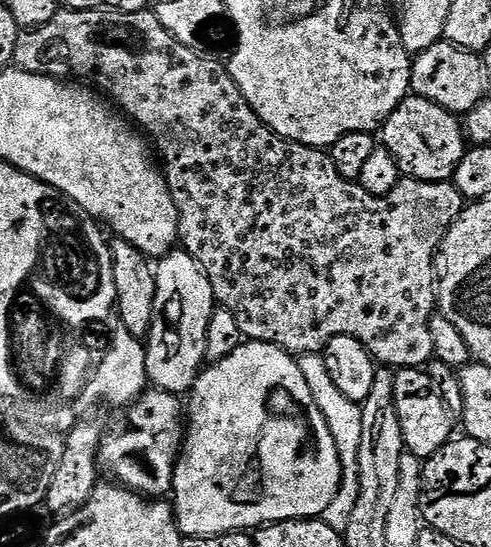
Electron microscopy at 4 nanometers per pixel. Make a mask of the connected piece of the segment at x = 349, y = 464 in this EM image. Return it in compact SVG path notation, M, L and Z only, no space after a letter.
M323 353L302 354L301 368L305 375L305 383L309 383L309 391L313 391L315 405L321 411L325 423L333 435L333 441L337 443L337 455L341 459L343 478L339 484L339 490L333 499L333 503L329 503L329 507L325 507L321 518L329 527L341 531L345 527L349 527L349 515L353 512L353 506L357 504L357 491L361 491L361 483L357 479L357 454L361 447L361 415L363 414L363 407L360 402L341 395Z

